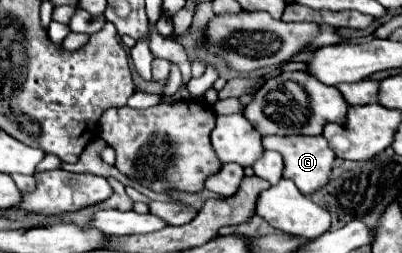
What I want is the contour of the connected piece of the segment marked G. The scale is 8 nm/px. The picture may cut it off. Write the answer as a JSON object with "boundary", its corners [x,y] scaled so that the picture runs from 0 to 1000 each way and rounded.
{"boundary":[[[674,534],[674,542],[654,542],[654,581],[679,589],[679,597],[704,613],[704,644],[709,644],[704,700],[729,708],[739,747],[754,771],[774,771],[818,723],[818,692],[823,692],[823,668],[828,668],[838,613],[818,589],[803,534],[794,534],[794,542],[764,542],[764,534],[689,542],[689,534]]]}

